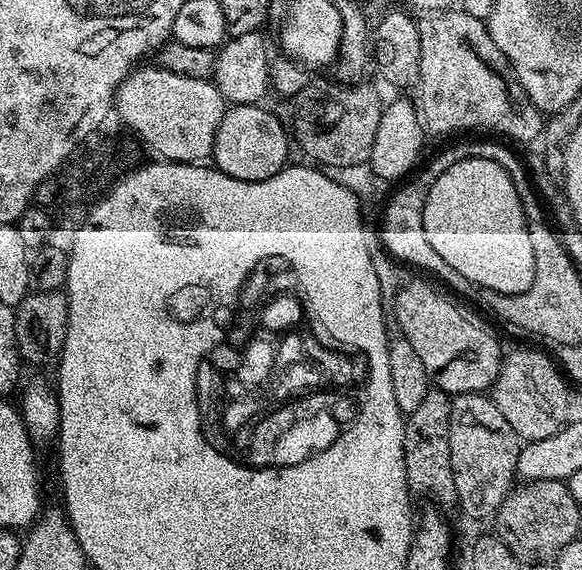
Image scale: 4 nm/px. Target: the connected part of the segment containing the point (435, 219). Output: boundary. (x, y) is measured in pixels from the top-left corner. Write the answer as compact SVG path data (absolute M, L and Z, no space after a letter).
M472 157L471 159L455 159L452 165L448 165L448 169L444 169L444 173L440 173L440 177L436 177L436 181L428 189L428 197L424 201L424 233L428 245L432 245L432 249L436 249L439 260L445 266L447 263L454 270L453 274L457 278L465 279L467 284L473 286L475 283L476 286L482 287L483 292L495 291L498 295L515 295L524 293L524 289L528 289L528 285L532 285L532 277L536 273L536 257L532 257L532 237L528 233L526 214L520 197L516 193L516 185L512 185L512 177L508 177L508 173L504 173L504 169L500 169L500 165L496 161Z

